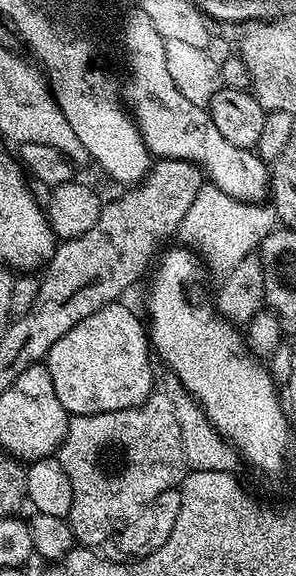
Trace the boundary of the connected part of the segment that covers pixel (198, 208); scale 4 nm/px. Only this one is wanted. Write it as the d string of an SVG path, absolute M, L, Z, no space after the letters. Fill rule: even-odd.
M207 183L193 201L193 207L185 211L185 219L179 224L177 237L183 240L181 242L186 248L198 254L206 268L208 265L219 279L223 279L246 257L252 256L262 245L263 238L268 237L276 227L274 208L253 201L238 201L225 195L225 191L216 185Z

